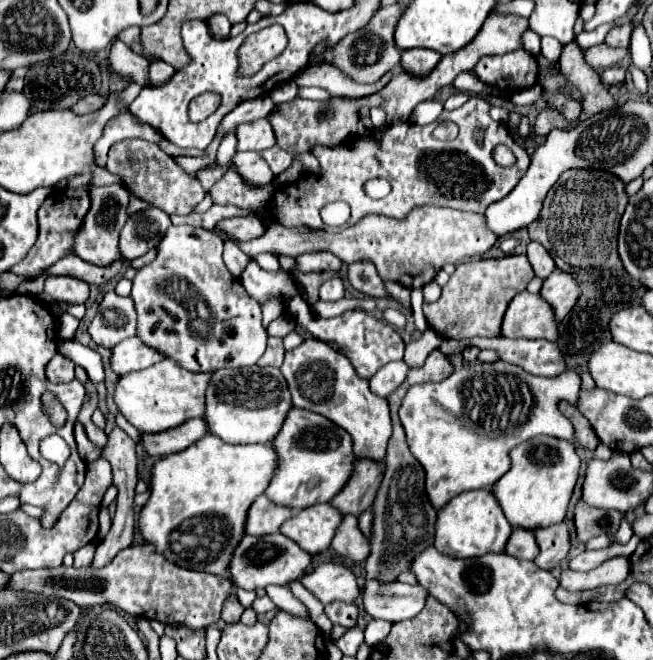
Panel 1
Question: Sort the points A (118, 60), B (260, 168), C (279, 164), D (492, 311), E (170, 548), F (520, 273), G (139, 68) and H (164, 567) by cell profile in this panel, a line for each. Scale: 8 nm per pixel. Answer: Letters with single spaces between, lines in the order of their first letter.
A G
B
C
D F
E
H

